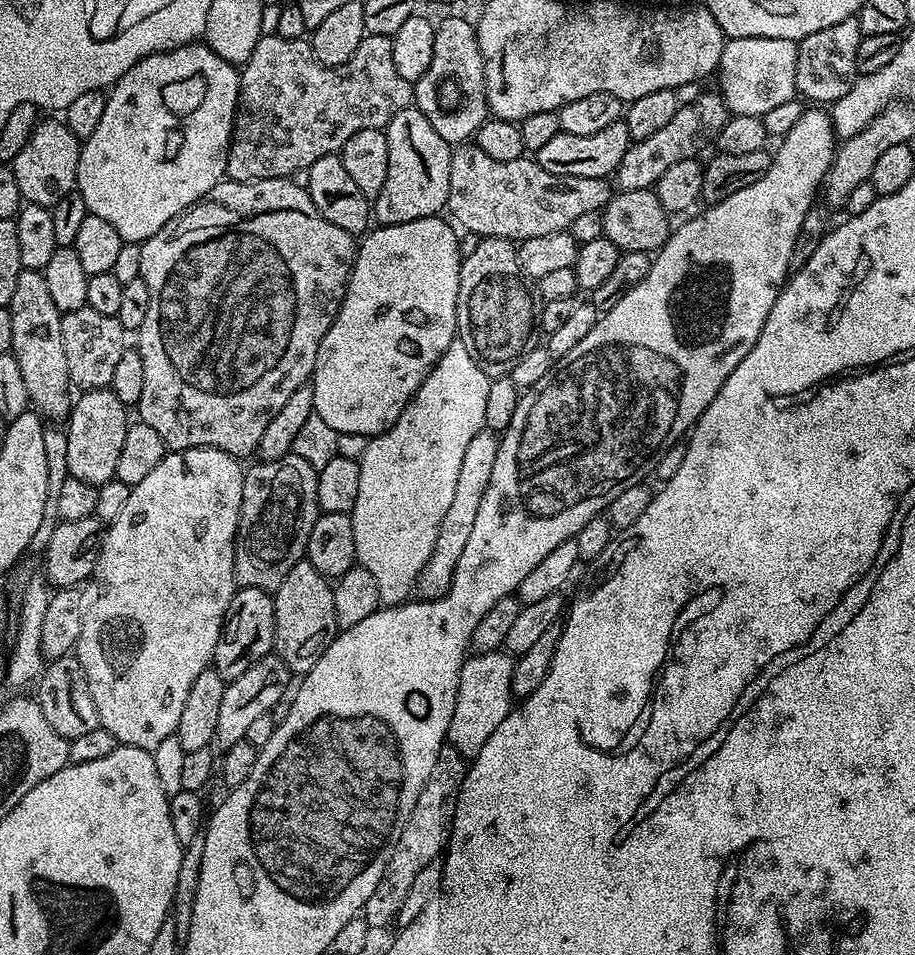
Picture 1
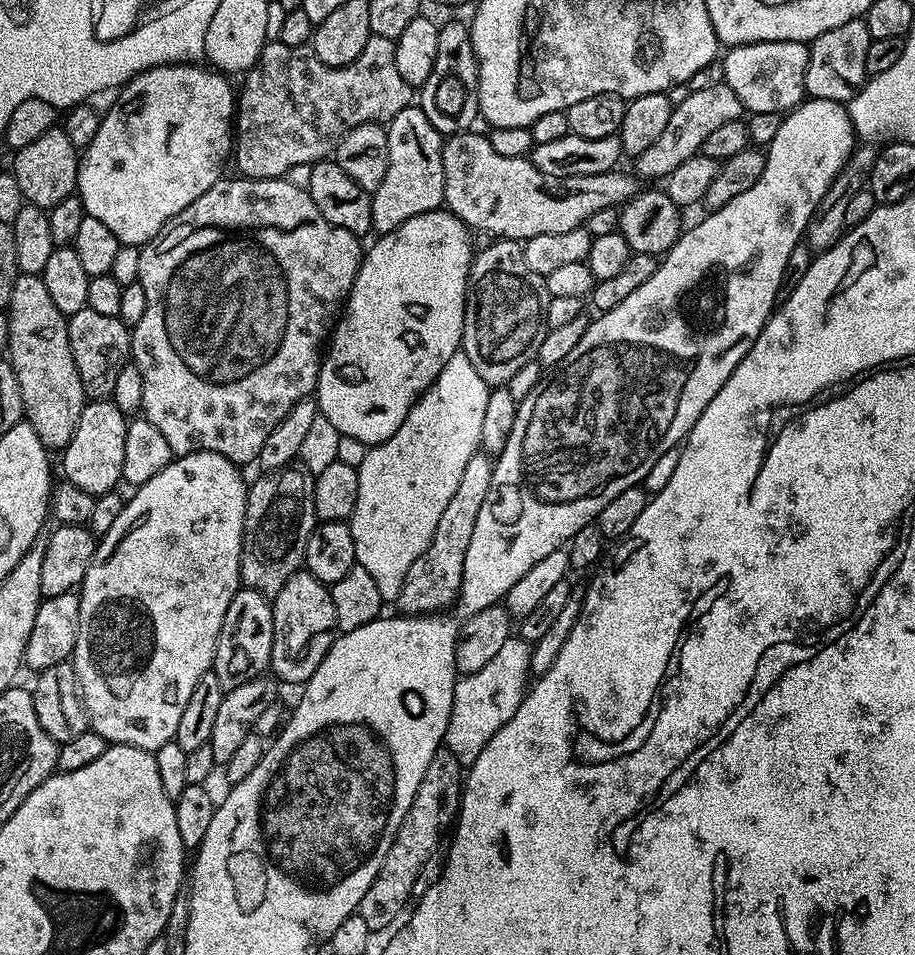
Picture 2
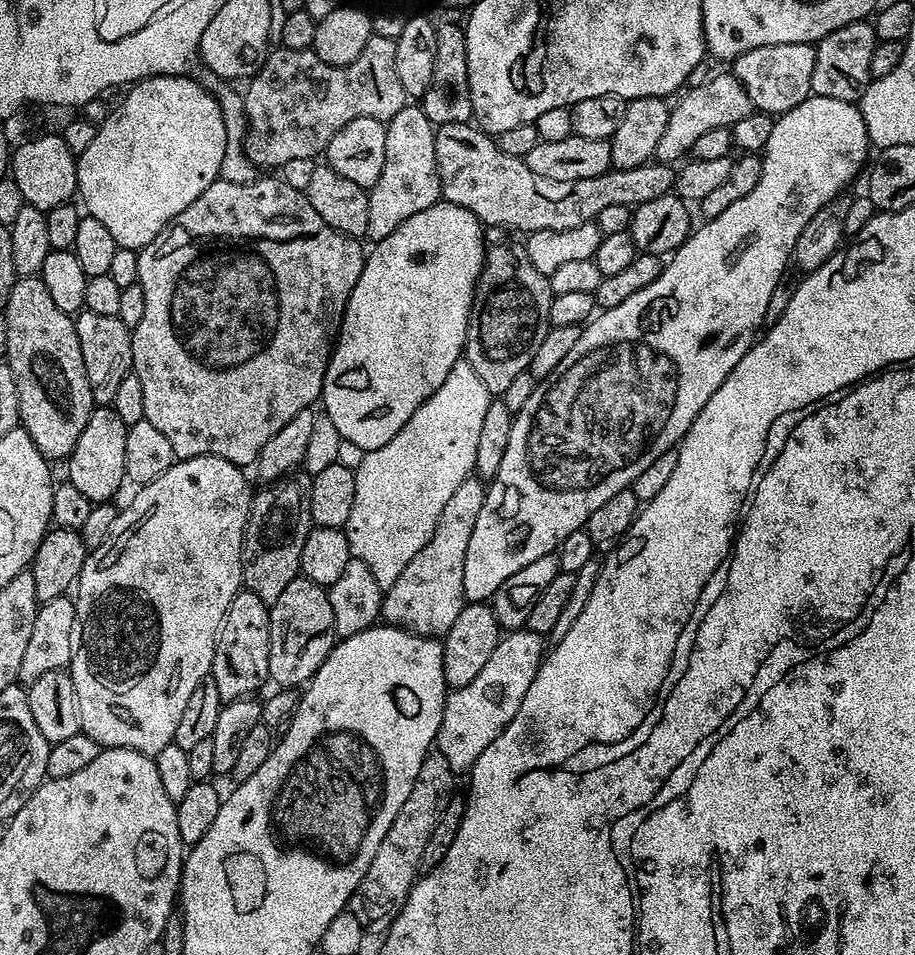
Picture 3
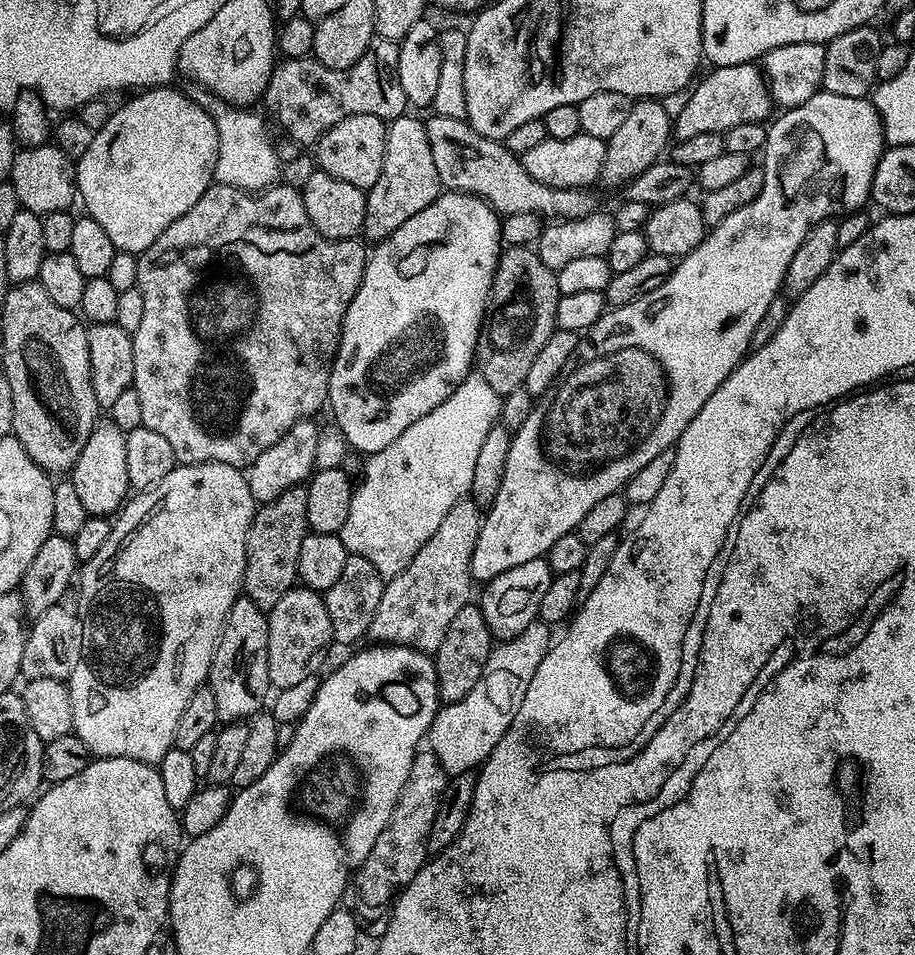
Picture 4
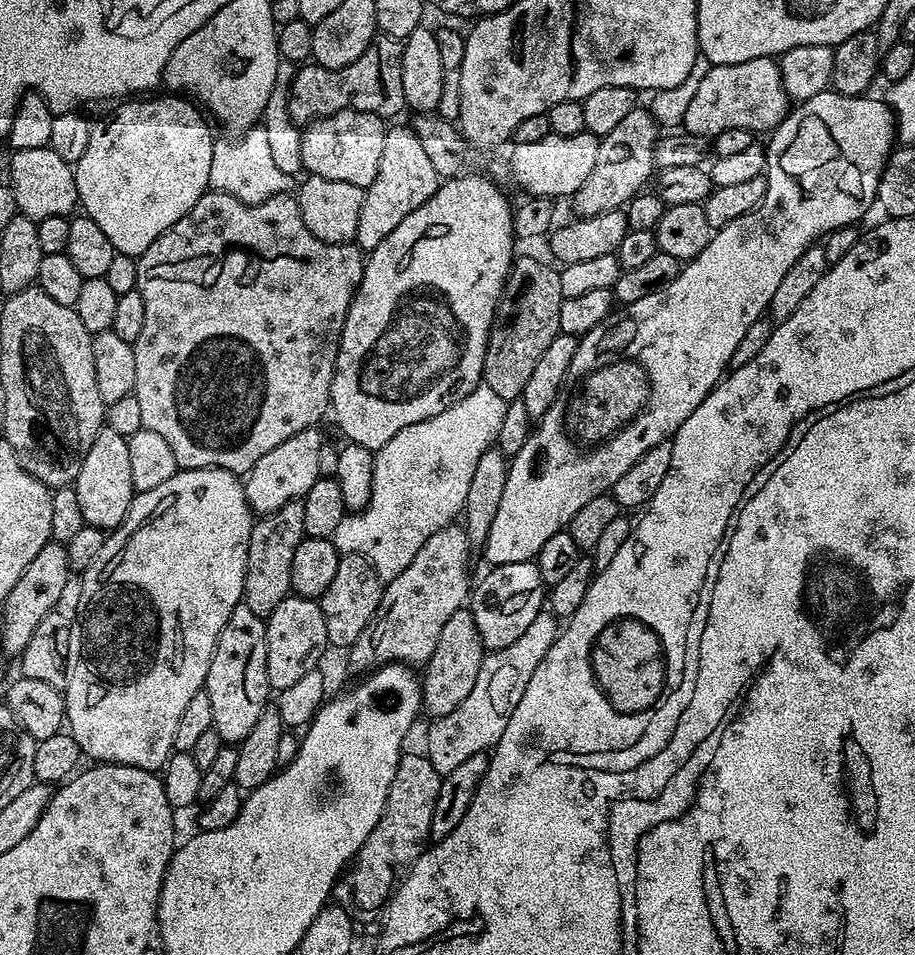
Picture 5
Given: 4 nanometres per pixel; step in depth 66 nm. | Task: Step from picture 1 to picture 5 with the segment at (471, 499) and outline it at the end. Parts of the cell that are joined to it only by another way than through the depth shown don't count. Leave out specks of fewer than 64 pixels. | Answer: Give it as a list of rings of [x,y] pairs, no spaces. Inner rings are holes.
[[[459,523],[447,524],[438,534],[430,534],[422,545],[422,550],[414,554],[410,566],[398,574],[398,578],[384,584],[384,593],[378,602],[378,610],[374,618],[358,634],[358,642],[347,649],[348,664],[359,674],[367,674],[381,668],[383,664],[401,663],[409,666],[423,666],[434,654],[434,646],[438,646],[438,634],[442,634],[442,626],[454,610],[465,607],[470,600],[470,580],[468,584],[468,552],[473,551],[472,543],[468,541],[466,530]]]

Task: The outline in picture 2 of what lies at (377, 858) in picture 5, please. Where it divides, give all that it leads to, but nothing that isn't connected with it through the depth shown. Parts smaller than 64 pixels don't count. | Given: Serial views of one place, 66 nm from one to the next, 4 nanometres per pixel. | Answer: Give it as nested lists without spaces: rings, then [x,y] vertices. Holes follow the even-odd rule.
[[[440,747],[434,758],[430,758],[430,766],[426,766],[422,786],[382,862],[382,870],[378,870],[378,878],[374,878],[370,890],[366,890],[366,898],[360,900],[358,914],[366,918],[368,928],[379,930],[379,928],[390,927],[391,929],[401,919],[400,911],[404,907],[405,909],[409,907],[413,899],[412,887],[422,870],[423,863],[430,857],[431,851],[441,847],[440,835],[443,834],[444,827],[447,824],[449,827],[460,811],[460,794],[464,777],[460,760],[454,758],[454,754],[450,754],[448,748]]]

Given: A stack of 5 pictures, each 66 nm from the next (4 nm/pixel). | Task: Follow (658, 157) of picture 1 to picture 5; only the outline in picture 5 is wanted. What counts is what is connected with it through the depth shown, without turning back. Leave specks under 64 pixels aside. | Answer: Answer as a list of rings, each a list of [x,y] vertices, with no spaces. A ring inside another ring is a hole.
[[[763,56],[754,58],[750,62],[738,62],[737,64],[717,64],[709,67],[707,74],[698,82],[698,91],[694,98],[690,98],[690,106],[686,106],[686,114],[682,125],[683,131],[692,136],[706,136],[715,138],[722,134],[722,130],[750,130],[753,134],[771,133],[790,111],[790,101],[786,90],[782,86],[782,74],[780,65],[773,57]]]

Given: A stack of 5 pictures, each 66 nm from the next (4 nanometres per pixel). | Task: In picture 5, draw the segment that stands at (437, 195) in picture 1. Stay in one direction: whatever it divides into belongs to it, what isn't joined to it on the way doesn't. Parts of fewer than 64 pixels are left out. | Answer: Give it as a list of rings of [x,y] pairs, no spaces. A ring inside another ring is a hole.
[[[411,126],[389,127],[385,134],[382,158],[379,159],[378,174],[374,182],[364,189],[364,201],[354,239],[356,247],[365,254],[373,252],[392,233],[394,226],[406,218],[406,214],[414,214],[422,202],[426,202],[439,190],[441,183],[438,170],[434,170],[422,142],[418,142],[418,134],[414,134]]]

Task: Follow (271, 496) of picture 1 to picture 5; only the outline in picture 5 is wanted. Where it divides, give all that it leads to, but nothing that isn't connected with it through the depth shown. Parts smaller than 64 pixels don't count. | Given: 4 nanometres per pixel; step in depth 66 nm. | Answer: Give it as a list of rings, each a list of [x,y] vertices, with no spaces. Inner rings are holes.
[[[303,499],[286,502],[278,510],[260,516],[253,523],[250,534],[250,546],[246,558],[246,578],[244,579],[243,603],[254,614],[267,617],[278,606],[278,602],[285,600],[292,592],[290,582],[290,566],[294,562],[294,550],[304,541],[304,527],[302,526],[304,509]]]

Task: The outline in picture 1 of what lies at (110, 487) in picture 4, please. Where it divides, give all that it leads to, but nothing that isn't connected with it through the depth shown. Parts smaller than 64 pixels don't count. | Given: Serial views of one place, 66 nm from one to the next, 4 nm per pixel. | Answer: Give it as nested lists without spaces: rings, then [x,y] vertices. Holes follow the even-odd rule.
[[[76,398],[73,401],[67,419],[69,422],[64,448],[69,477],[82,480],[94,487],[99,487],[115,477],[118,456],[122,452],[123,439],[126,438],[126,430],[130,423],[130,417],[127,416],[126,412],[128,412],[127,405],[124,405],[120,400],[117,402],[81,402],[80,399]]]

